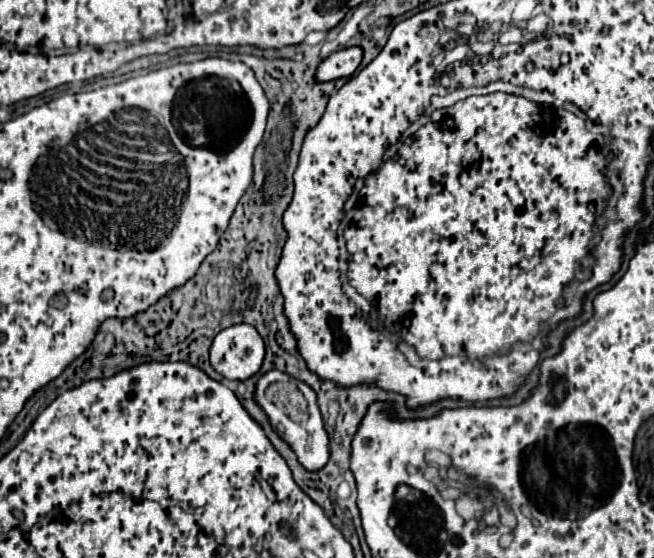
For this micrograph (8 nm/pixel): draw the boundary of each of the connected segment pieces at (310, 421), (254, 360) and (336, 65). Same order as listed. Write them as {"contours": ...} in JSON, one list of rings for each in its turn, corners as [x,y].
{"contours":[[[[270,370],[258,378],[254,400],[266,412],[274,432],[296,452],[300,464],[306,470],[316,472],[328,462],[328,434],[324,430],[324,422],[316,404],[316,394],[310,386],[280,370]]],[[[234,324],[216,334],[210,364],[228,380],[248,380],[260,370],[264,352],[264,340],[250,324]]],[[[344,48],[328,58],[324,58],[316,70],[316,82],[332,82],[338,78],[348,78],[356,72],[362,60],[362,50],[360,48]]]]}

